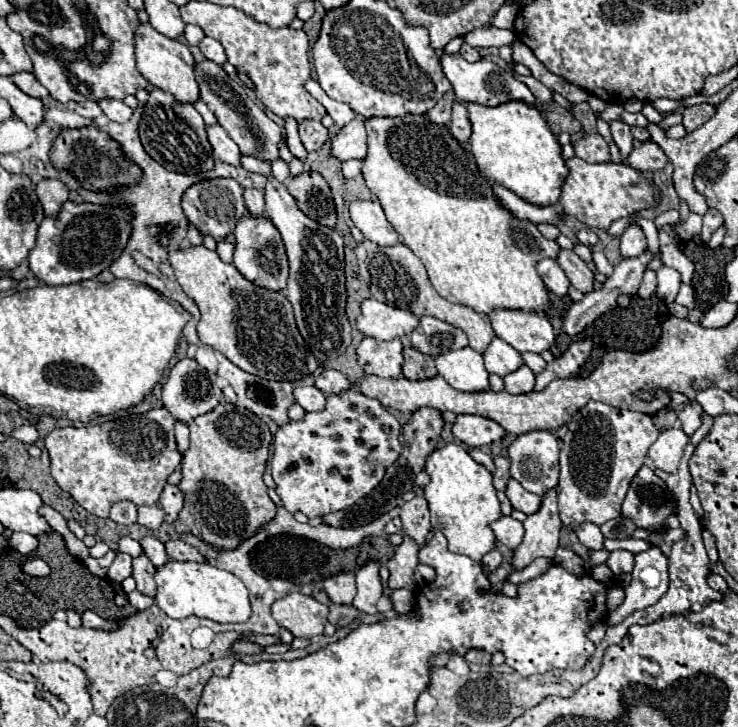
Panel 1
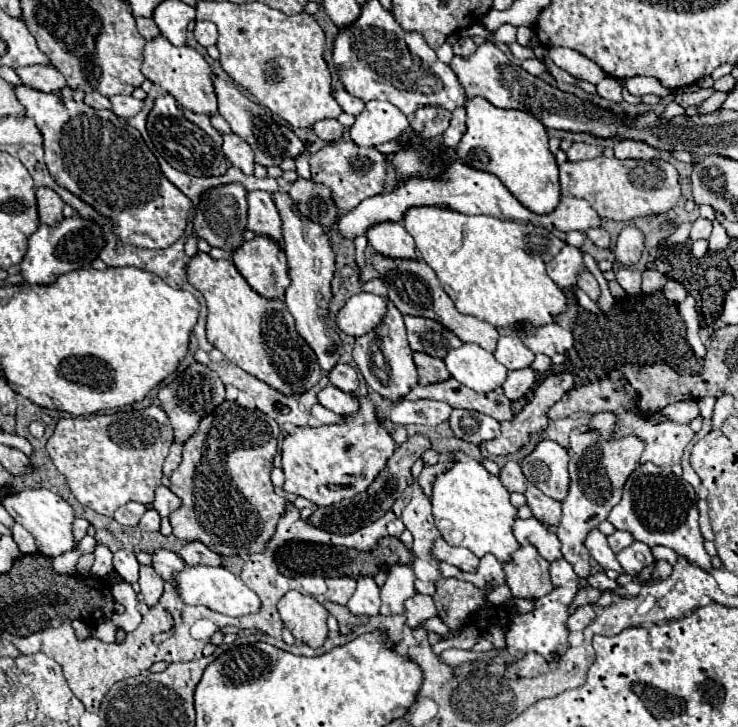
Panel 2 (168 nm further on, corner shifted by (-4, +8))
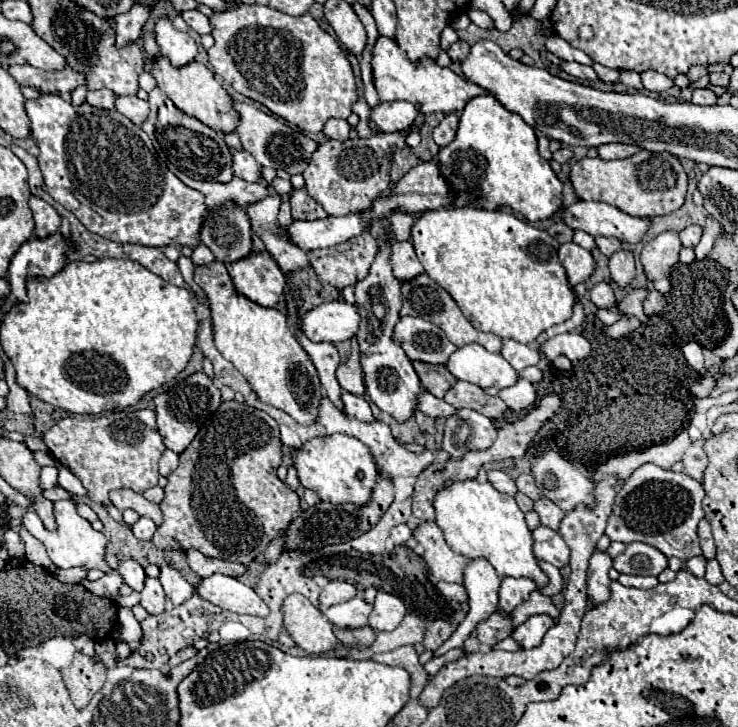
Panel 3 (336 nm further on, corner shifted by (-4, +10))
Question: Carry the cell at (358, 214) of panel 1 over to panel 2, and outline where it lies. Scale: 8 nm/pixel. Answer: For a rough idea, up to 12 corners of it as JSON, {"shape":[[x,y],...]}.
{"shape":[[382,222],[366,236],[386,258],[416,258],[402,224]]}

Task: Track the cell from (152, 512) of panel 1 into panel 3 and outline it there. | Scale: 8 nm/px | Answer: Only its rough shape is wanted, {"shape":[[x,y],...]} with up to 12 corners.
{"shape":[[142,516],[132,532],[138,540],[150,540],[156,524]]}

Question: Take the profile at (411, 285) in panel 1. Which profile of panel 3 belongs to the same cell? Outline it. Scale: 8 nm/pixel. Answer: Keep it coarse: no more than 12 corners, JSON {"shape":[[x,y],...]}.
{"shape":[[428,274],[402,282],[400,316],[422,316],[456,346],[500,352],[500,336],[476,330]]}

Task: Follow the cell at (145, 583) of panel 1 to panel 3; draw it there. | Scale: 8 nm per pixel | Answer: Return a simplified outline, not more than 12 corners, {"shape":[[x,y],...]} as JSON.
{"shape":[[146,578],[140,604],[160,614],[166,594],[158,578]]}

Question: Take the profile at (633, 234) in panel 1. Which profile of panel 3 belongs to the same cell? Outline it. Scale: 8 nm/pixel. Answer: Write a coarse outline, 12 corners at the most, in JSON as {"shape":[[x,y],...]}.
{"shape":[[618,250],[610,256],[610,274],[622,288],[634,278],[634,254]]}

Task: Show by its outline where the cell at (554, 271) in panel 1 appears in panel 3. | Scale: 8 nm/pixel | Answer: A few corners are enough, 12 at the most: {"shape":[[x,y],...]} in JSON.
{"shape":[[574,242],[560,246],[558,260],[570,286],[586,282],[596,266]]}

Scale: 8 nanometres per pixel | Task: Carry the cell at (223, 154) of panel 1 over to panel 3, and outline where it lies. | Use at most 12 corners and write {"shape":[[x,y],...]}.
{"shape":[[246,150],[232,154],[232,170],[248,182],[258,182],[260,166]]}

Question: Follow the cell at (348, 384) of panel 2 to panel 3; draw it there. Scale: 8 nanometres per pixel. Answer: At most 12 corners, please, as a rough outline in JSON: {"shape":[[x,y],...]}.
{"shape":[[358,348],[346,364],[340,364],[336,378],[342,390],[364,394]]}

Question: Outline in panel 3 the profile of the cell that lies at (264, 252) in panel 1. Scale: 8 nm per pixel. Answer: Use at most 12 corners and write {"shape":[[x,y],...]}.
{"shape":[[268,252],[236,260],[230,276],[240,294],[274,306],[286,276]]}

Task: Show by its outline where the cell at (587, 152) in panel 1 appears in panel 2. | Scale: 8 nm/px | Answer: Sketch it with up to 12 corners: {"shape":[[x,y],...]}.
{"shape":[[572,144],[566,158],[586,160],[600,156],[602,150],[590,144]]}

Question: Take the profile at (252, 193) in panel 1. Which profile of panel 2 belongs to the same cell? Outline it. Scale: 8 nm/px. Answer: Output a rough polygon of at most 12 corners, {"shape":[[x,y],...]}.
{"shape":[[248,192],[246,228],[284,248],[272,194]]}

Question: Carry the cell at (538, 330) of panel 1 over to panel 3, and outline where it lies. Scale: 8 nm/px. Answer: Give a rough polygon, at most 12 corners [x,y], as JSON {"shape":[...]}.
{"shape":[[574,332],[556,334],[540,344],[548,362],[560,354],[572,362],[590,354],[590,342]]}

